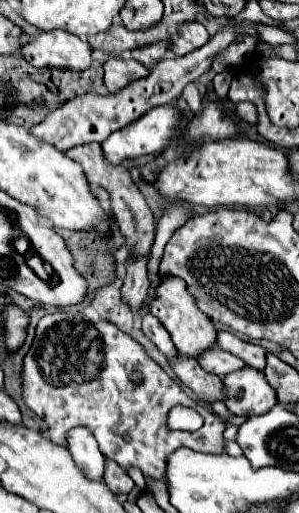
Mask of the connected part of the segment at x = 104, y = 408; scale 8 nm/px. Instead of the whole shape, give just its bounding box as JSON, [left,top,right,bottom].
[21,312,225,484]

